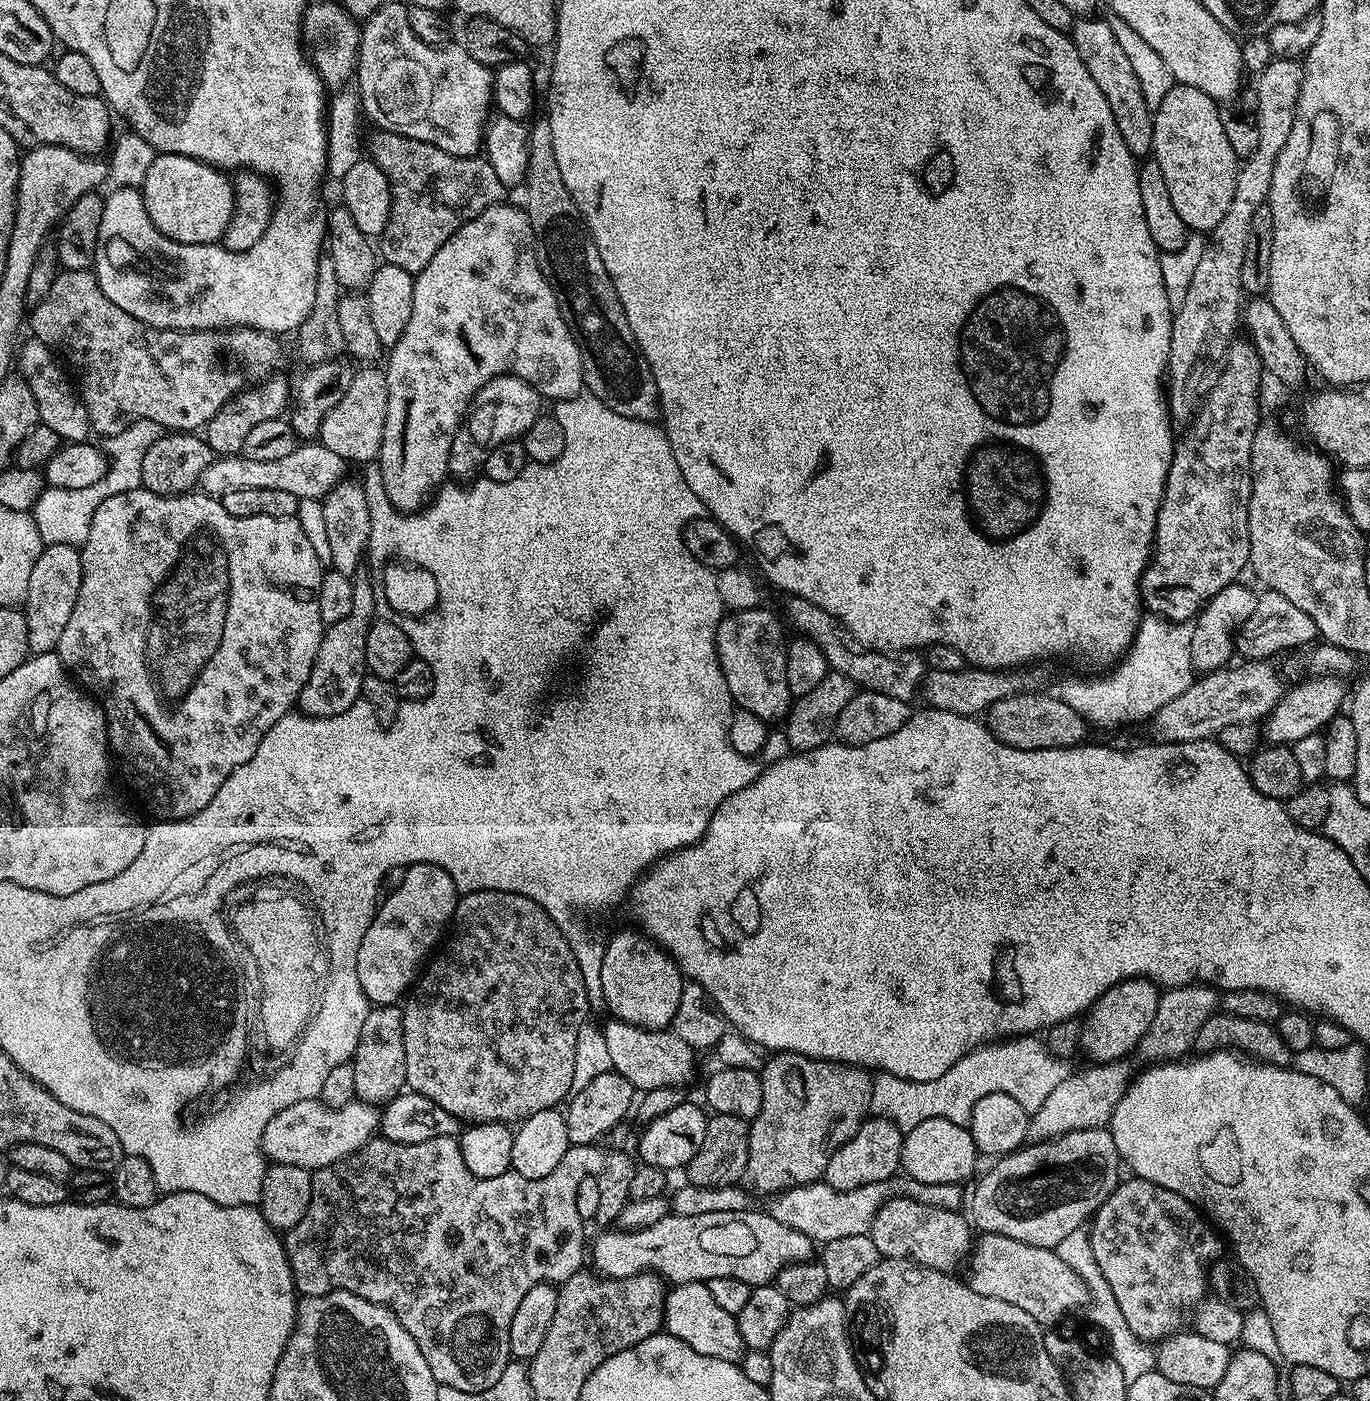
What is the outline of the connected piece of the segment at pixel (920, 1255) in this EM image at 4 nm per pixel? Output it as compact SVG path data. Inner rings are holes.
M896 1196L888 1200L882 1210L878 1210L878 1218L874 1218L870 1235L885 1260L908 1260L911 1264L921 1264L924 1268L952 1274L971 1253L974 1243L973 1229L960 1214L950 1208L935 1208L911 1200L908 1196Z

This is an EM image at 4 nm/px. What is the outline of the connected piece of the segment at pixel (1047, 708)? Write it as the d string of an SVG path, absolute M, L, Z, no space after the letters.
M1037 690L1034 692L1019 692L1010 698L1002 698L1002 702L994 702L986 713L988 729L992 736L998 738L1006 746L1014 746L1018 750L1050 750L1051 748L1074 748L1085 743L1084 735L1090 732L1090 725L1077 714L1066 702L1062 702L1054 694L1047 696L1047 691Z

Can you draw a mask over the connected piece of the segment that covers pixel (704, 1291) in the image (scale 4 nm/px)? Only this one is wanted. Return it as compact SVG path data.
M707 1283L677 1284L664 1297L663 1331L674 1338L682 1338L686 1346L706 1354L709 1361L723 1362L733 1366L739 1365L745 1356L746 1349L742 1334L738 1334L736 1317L730 1315L710 1295Z

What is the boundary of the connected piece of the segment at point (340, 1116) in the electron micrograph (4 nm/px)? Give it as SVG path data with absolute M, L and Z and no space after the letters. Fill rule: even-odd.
M319 1098L303 1100L294 1102L294 1106L286 1106L286 1110L270 1120L260 1147L272 1164L315 1170L330 1166L366 1146L377 1135L379 1127L380 1112L362 1100L354 1099L341 1108L332 1108Z

